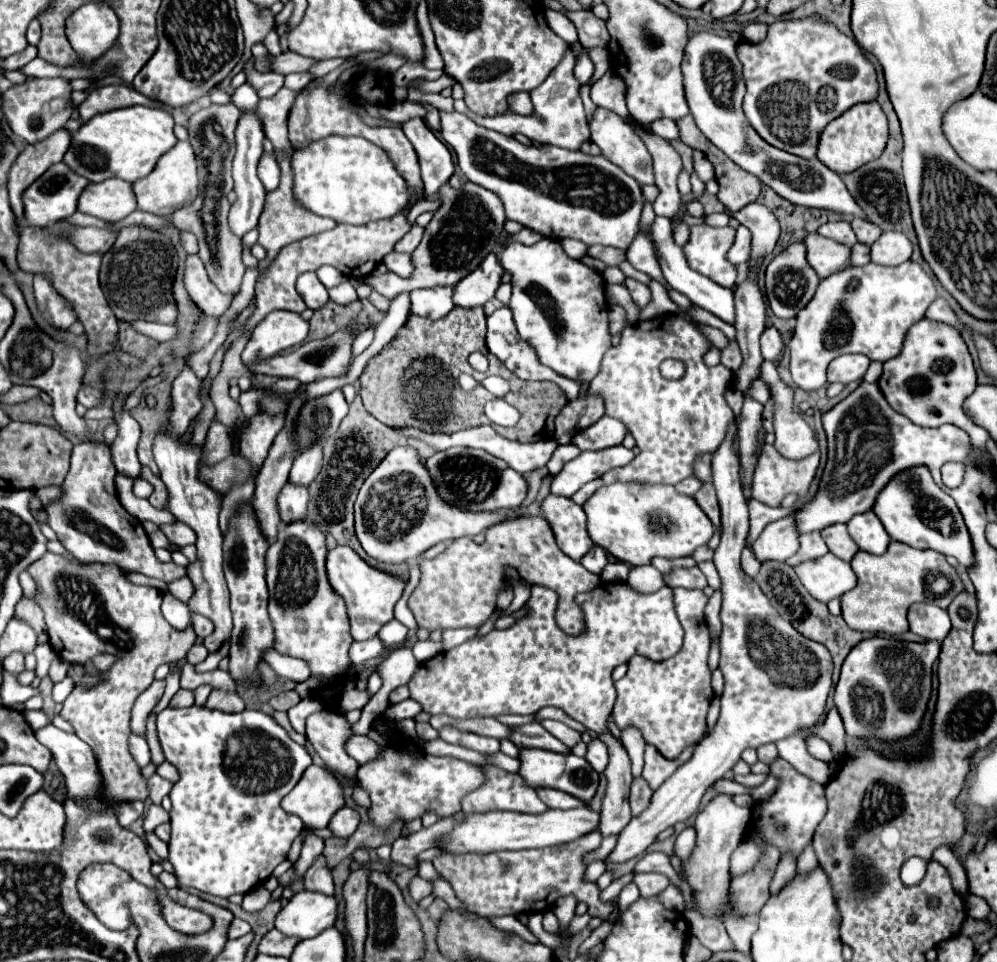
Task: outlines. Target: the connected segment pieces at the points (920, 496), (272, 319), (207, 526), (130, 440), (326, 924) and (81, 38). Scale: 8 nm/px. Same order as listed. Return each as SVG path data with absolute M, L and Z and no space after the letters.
M924 466L900 472L890 484L878 494L874 514L884 524L892 540L910 544L912 548L934 550L944 556L954 556L964 568L974 566L974 548L968 528L956 508L956 502L940 488L936 488L930 472Z
M276 310L256 324L250 342L242 352L242 360L254 364L262 358L272 358L286 348L302 344L306 336L308 322L300 314Z
M168 424L158 432L154 440L154 458L160 468L160 478L168 488L170 500L168 510L184 524L188 524L198 540L198 558L194 564L188 566L188 576L194 582L194 596L190 598L188 606L196 610L202 616L208 616L214 622L214 632L202 640L202 644L208 648L208 652L214 652L220 648L220 644L230 636L232 630L232 614L228 606L228 588L224 584L224 572L222 572L222 532L218 526L218 512L220 512L220 500L218 494L200 484L198 472L198 460L202 456L200 448L194 448L188 444L182 444L182 438L168 438Z
M124 400L114 402L114 420L118 420L118 438L114 440L110 452L112 452L112 462L116 466L116 472L136 480L142 474L142 464L138 462L136 456L136 446L140 440L140 426L134 418L128 414L122 414Z
M302 890L292 896L292 900L280 910L276 916L276 928L286 934L286 936L296 936L296 938L314 938L322 930L332 928L338 918L338 900L334 896L324 896L320 892L308 892Z
M88 2L80 6L66 20L66 36L82 64L96 62L120 34L120 20L116 12L104 2Z

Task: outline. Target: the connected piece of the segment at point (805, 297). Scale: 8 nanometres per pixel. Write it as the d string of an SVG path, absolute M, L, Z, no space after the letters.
M802 242L790 244L784 252L780 252L766 268L766 296L770 302L772 312L778 318L796 318L796 314L808 304L808 300L812 300L816 288L818 288L818 274L810 268L808 260L806 260L806 248Z

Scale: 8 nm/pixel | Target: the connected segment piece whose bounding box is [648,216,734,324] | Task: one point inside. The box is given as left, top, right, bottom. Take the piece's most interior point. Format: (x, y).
(703, 292)

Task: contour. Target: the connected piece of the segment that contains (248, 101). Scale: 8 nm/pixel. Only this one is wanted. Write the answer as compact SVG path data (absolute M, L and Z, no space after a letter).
M242 84L240 88L236 88L236 92L232 96L232 102L242 110L242 116L240 116L238 128L236 128L236 156L234 156L234 168L232 168L232 176L234 176L234 184L236 184L234 192L236 192L238 198L230 208L228 222L230 222L232 234L242 238L248 230L258 226L258 218L260 218L262 208L264 208L266 190L264 190L264 186L262 186L262 182L260 182L260 178L256 174L256 166L258 166L258 160L262 156L264 132L262 132L260 120L254 114L254 108L258 104L258 94L254 92L254 88L250 84Z

